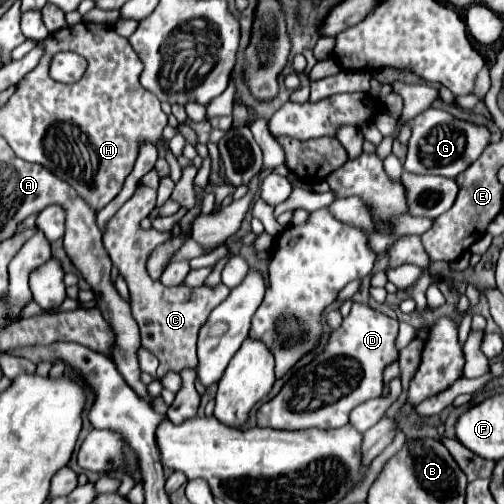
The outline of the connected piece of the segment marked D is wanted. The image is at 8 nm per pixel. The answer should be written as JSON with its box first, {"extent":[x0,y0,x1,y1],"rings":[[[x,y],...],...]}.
{"extent":[256,304,398,430],"rings":[[[352,304],[350,314],[342,326],[330,334],[324,350],[316,354],[308,366],[300,368],[272,400],[258,408],[256,424],[278,430],[304,430],[314,426],[340,428],[348,424],[352,408],[382,394],[384,368],[398,360],[396,334],[392,318],[366,304]]]}

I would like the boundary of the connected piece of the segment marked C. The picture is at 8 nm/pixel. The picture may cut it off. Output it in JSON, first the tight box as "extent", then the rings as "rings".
{"extent":[104,184,228,380],"rings":[[[138,184],[136,192],[130,200],[124,202],[124,206],[106,222],[104,228],[104,248],[110,254],[114,266],[118,266],[120,274],[126,278],[130,288],[130,308],[132,316],[140,326],[142,346],[160,360],[158,366],[158,380],[164,378],[166,372],[182,372],[184,368],[196,368],[198,356],[196,356],[196,338],[198,330],[206,324],[208,314],[228,296],[228,288],[188,288],[188,286],[162,286],[154,282],[146,272],[146,258],[148,254],[162,244],[162,232],[156,230],[142,230],[140,220],[136,216],[136,206],[130,208],[130,202],[136,202],[136,198],[152,198],[152,188]]]}

